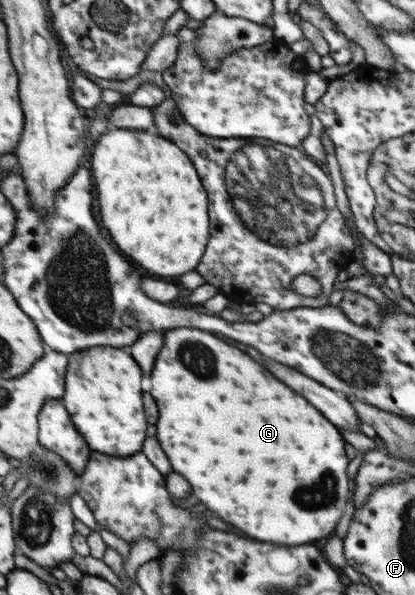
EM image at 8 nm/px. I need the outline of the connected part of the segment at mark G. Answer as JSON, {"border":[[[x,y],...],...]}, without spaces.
{"border":[[[175,328],[165,334],[165,344],[161,352],[157,354],[155,368],[151,374],[151,394],[157,400],[159,406],[159,422],[157,422],[157,440],[161,448],[165,450],[167,458],[173,464],[173,470],[185,476],[191,486],[193,494],[211,510],[215,512],[221,520],[233,524],[241,532],[245,532],[249,538],[261,540],[261,542],[271,542],[271,544],[287,544],[287,546],[299,546],[299,544],[309,544],[319,538],[327,538],[335,531],[335,526],[339,518],[343,516],[343,510],[349,501],[349,477],[347,476],[347,465],[350,460],[345,454],[346,440],[340,430],[337,430],[327,418],[323,418],[303,396],[287,388],[281,380],[277,380],[269,370],[265,370],[259,362],[255,362],[251,356],[243,354],[239,348],[225,344],[217,336],[199,330],[199,328]]]}

